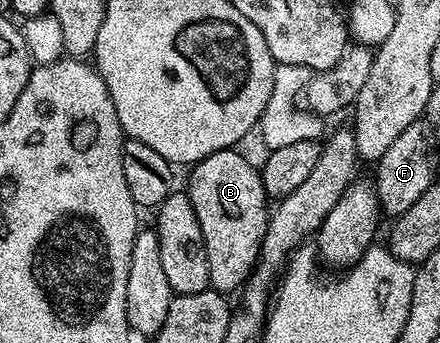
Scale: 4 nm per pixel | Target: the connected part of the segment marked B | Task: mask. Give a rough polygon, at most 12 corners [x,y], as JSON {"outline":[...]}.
{"outline":[[240,149],[196,163],[187,193],[209,285],[249,281],[269,227],[261,171]]}

